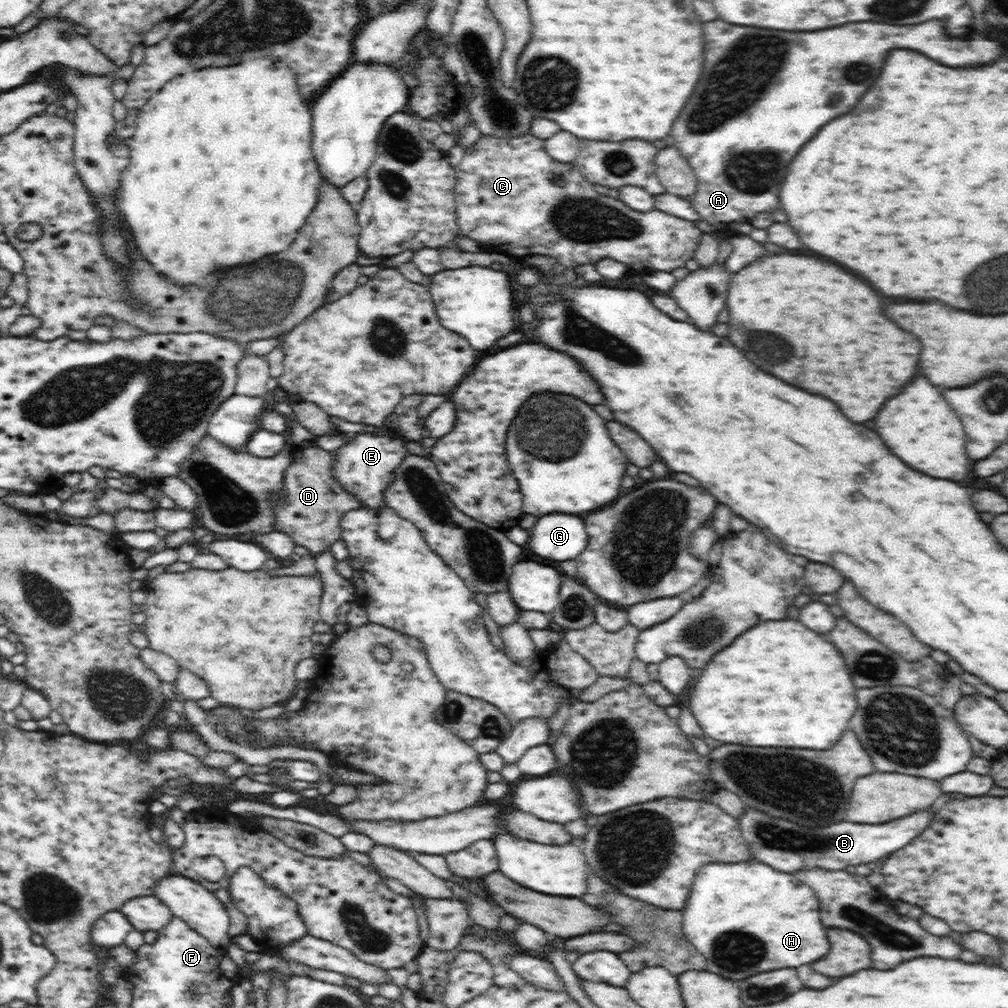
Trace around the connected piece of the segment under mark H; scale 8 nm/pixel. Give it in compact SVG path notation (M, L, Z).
M752 858L750 862L704 866L704 870L696 874L696 882L692 884L688 901L681 912L684 935L690 936L688 940L704 954L708 962L706 970L730 980L744 980L752 974L778 968L798 968L820 960L830 948L812 888L794 880L790 874L778 872Z

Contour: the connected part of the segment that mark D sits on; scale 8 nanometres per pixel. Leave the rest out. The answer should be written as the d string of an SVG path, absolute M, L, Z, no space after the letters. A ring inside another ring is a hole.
M318 446L304 448L298 456L294 456L289 468L286 468L282 491L274 493L269 498L270 512L274 517L273 530L288 534L297 545L308 548L313 557L330 551L332 544L339 539L341 518L344 517L344 514L363 506L363 503L359 502L358 495L348 492L347 488L340 484L340 480L336 480L335 464L336 455L334 452L326 452Z

